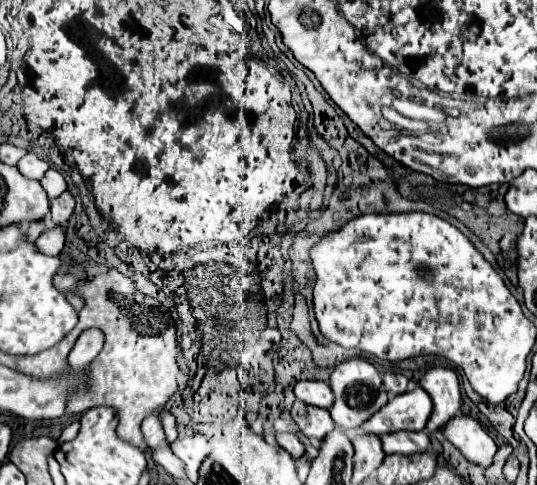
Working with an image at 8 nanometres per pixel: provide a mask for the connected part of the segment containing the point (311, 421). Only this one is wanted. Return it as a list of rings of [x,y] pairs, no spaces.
[[[294,401],[290,415],[306,437],[324,439],[334,429],[334,421],[332,421],[328,409],[322,409],[322,407],[314,407],[314,405],[306,405],[302,401]]]

